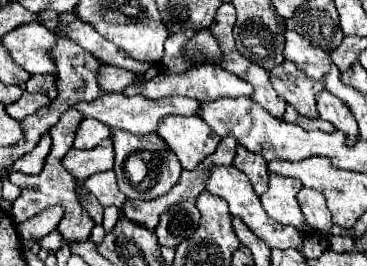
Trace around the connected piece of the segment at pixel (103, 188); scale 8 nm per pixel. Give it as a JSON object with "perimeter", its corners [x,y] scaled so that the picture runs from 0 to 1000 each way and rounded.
{"perimeter":[[[313,643],[248,658],[248,665],[232,680],[232,703],[270,748],[270,763],[275,763],[281,778],[313,771],[319,786],[335,793],[335,771],[341,771],[346,741],[341,741],[341,726],[330,726],[324,703],[319,703]]]}

